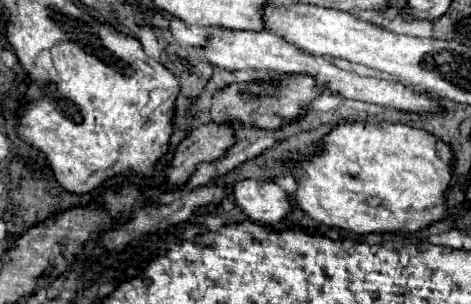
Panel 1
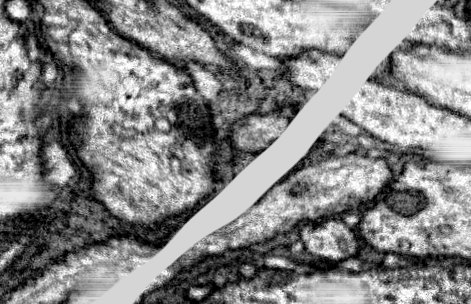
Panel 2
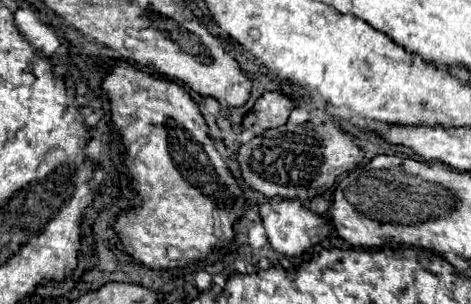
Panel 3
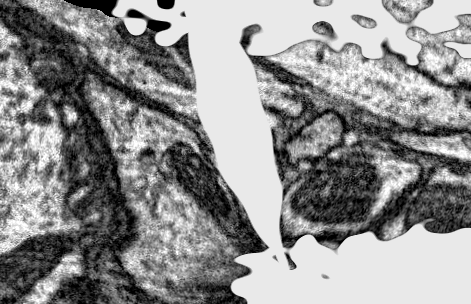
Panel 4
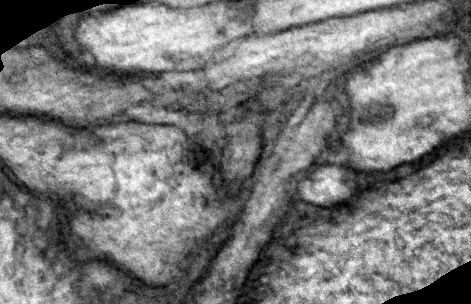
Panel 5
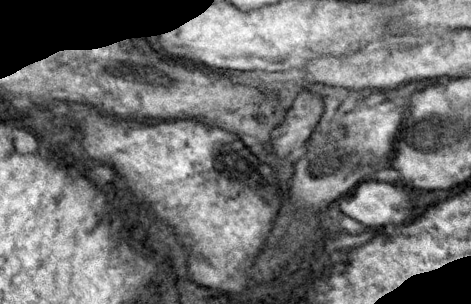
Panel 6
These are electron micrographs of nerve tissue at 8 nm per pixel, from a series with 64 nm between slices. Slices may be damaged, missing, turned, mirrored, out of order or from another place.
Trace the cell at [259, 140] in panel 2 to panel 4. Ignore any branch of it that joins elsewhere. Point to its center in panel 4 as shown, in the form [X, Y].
[324, 131]

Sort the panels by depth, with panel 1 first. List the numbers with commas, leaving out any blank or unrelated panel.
1, 5, 2, 6, 4, 3

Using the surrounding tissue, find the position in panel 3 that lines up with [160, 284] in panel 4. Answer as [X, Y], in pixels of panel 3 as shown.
[141, 238]

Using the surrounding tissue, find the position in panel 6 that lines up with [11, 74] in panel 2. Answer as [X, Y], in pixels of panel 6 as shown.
[48, 204]

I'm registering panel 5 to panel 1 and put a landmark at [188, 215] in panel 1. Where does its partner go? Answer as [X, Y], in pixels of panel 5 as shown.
[259, 236]

